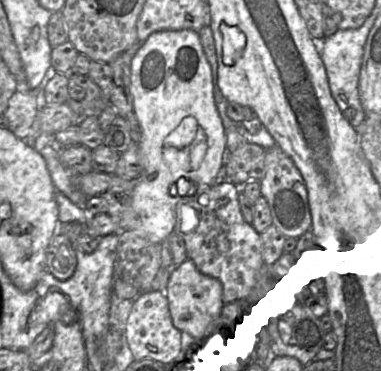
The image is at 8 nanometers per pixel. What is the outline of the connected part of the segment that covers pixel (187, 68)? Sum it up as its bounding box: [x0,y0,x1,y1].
[82,29,227,243]

